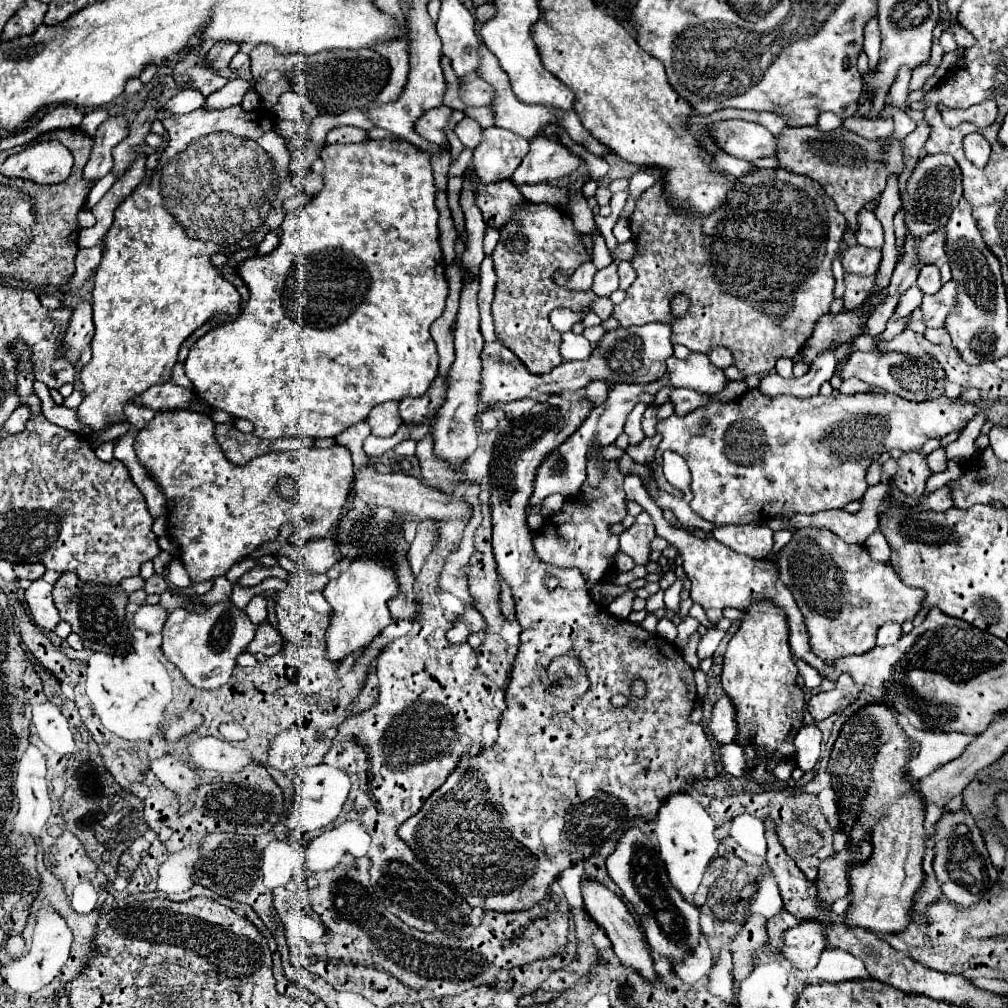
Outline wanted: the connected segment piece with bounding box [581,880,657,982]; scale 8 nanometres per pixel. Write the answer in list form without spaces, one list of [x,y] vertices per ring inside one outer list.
[[[591,880],[581,882],[581,892],[583,892],[583,902],[585,902],[587,914],[605,930],[605,934],[609,936],[609,940],[613,944],[613,952],[617,954],[621,964],[631,968],[631,970],[635,970],[645,980],[655,982],[657,980],[657,972],[655,972],[655,966],[653,966],[653,958],[651,958],[651,952],[649,952],[649,946],[647,946],[647,940],[645,940],[645,934],[643,934],[641,926],[633,920],[631,912],[623,904],[623,900],[617,898],[605,886],[601,886],[597,882],[591,882]]]

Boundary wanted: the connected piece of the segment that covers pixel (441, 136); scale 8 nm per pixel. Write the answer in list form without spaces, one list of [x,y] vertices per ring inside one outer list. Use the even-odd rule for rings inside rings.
[[[439,106],[437,110],[429,110],[421,116],[421,120],[417,122],[417,132],[423,138],[429,138],[431,142],[437,142],[441,146],[447,144],[447,134],[445,128],[451,120],[453,110],[449,106]]]

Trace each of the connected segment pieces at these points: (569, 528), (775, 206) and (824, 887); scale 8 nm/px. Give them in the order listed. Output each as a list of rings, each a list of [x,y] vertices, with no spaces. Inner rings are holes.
[[[597,446],[589,450],[587,458],[587,480],[583,482],[583,492],[575,498],[565,500],[565,506],[559,514],[545,520],[541,534],[533,540],[535,552],[541,562],[555,564],[559,568],[579,568],[589,584],[603,580],[613,570],[613,556],[619,550],[619,538],[609,532],[609,526],[621,522],[627,514],[625,510],[625,492],[623,492],[623,474],[619,472],[617,462],[601,462],[595,456]]]
[[[775,168],[775,170],[757,170],[753,176],[745,176],[737,180],[737,188],[733,190],[733,194],[729,194],[729,198],[725,200],[723,208],[713,212],[713,216],[703,218],[703,220],[691,220],[685,214],[675,212],[673,208],[669,208],[669,202],[663,196],[663,186],[661,182],[653,184],[649,190],[645,190],[645,194],[637,200],[637,208],[633,212],[633,240],[637,242],[637,246],[641,246],[641,254],[637,254],[637,258],[633,258],[633,268],[637,270],[637,280],[633,282],[633,286],[627,290],[627,298],[617,304],[613,308],[613,316],[621,322],[621,326],[643,326],[649,322],[669,322],[673,326],[673,336],[671,342],[673,344],[683,344],[693,352],[709,352],[711,346],[727,346],[733,352],[735,358],[735,366],[739,366],[745,374],[759,374],[759,372],[773,372],[775,362],[779,358],[793,358],[805,338],[809,338],[811,330],[813,330],[813,322],[825,314],[825,310],[829,310],[831,302],[833,302],[833,288],[835,288],[835,278],[831,272],[831,262],[835,260],[835,254],[839,250],[843,232],[845,232],[845,218],[843,214],[839,214],[833,198],[829,198],[825,194],[825,190],[819,186],[819,182],[813,182],[809,176],[799,176],[793,174],[785,168]],[[683,292],[691,298],[691,308],[687,310],[687,314],[681,320],[673,320],[671,310],[669,310],[669,300],[673,298],[673,294]]]
[[[863,840],[857,848],[847,846],[843,852],[837,852],[825,862],[821,862],[815,888],[817,888],[817,898],[823,906],[831,906],[839,898],[847,896],[849,892],[847,866],[851,862],[863,862],[869,854],[871,854],[871,846],[867,840]]]

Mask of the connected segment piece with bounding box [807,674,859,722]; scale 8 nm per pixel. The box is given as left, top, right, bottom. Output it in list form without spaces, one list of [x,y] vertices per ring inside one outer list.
[[[843,674],[839,680],[837,680],[837,686],[829,692],[819,692],[815,694],[809,702],[807,702],[807,710],[809,714],[819,722],[819,720],[825,720],[827,716],[835,714],[837,710],[845,708],[847,704],[851,704],[859,694],[859,688],[857,684],[847,676]]]

